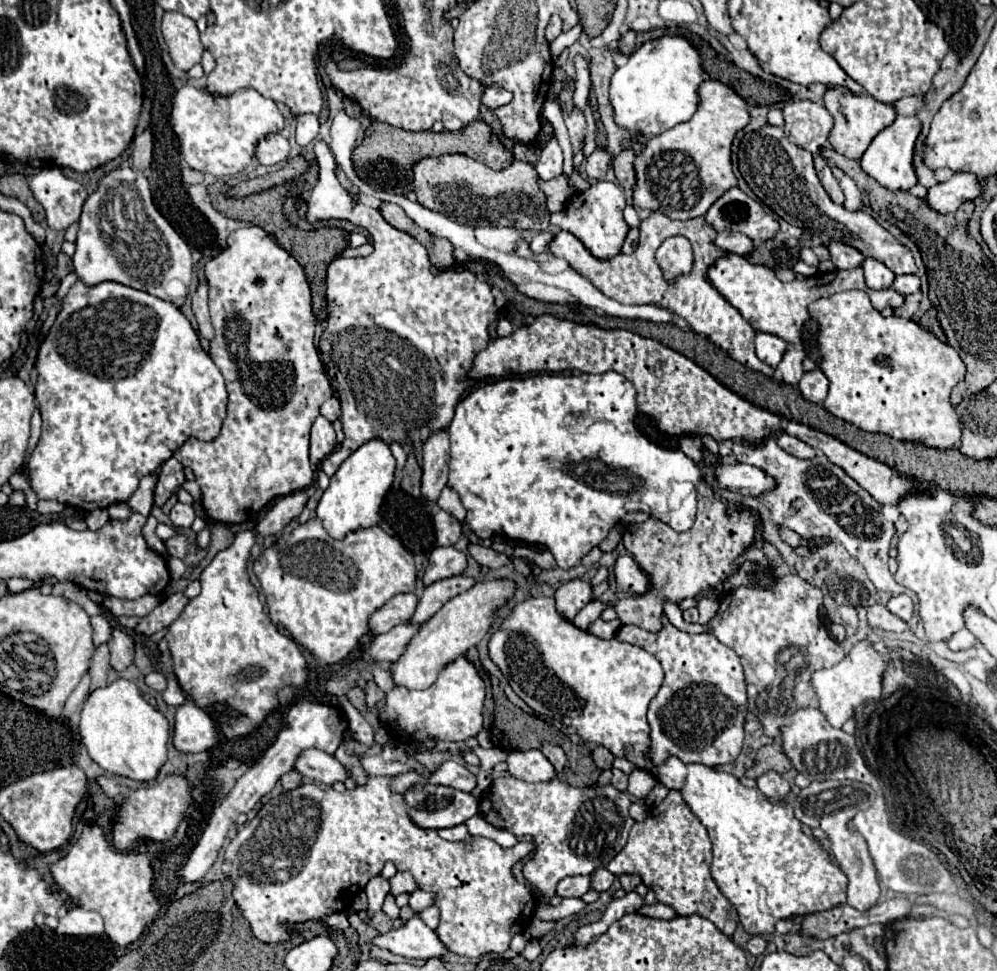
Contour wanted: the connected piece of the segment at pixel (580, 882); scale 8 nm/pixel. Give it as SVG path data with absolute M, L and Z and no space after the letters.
M565 877L557 883L555 891L559 897L581 897L585 891L589 891L589 877Z

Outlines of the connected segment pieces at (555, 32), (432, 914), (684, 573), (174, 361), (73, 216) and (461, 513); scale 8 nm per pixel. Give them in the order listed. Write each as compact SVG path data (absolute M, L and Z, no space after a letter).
M553 15L551 21L549 21L549 25L547 25L547 29L545 29L545 39L553 41L555 37L559 37L559 33L561 33L561 17Z
M431 905L431 907L427 907L425 911L421 911L421 919L425 921L427 927L437 929L437 923L439 923L439 911L437 911L437 905Z
M699 483L697 487L697 519L689 531L677 533L667 523L653 517L645 523L627 527L623 543L645 575L649 575L649 591L611 603L617 611L617 619L623 625L633 623L651 633L661 631L663 605L667 601L679 605L683 599L695 597L697 593L725 581L737 569L735 561L753 541L753 533L755 515L751 511L735 511L733 515L727 515L725 503L713 497L713 489L707 483Z
M79 279L69 289L69 293L63 301L63 309L59 311L53 327L49 329L49 333L39 349L37 371L39 371L39 379L37 379L37 387L35 387L35 397L41 405L43 427L41 427L39 443L35 445L35 449L27 461L29 483L39 499L53 499L53 501L59 501L63 505L81 507L85 511L105 509L111 503L129 501L129 497L137 489L141 477L157 471L159 465L163 461L167 461L173 455L173 451L177 447L181 447L189 437L197 437L203 441L215 439L219 435L221 423L223 423L225 413L227 413L227 391L225 391L223 375L217 369L217 365L211 361L211 357L201 349L199 339L197 339L191 323L187 321L187 317L173 303L167 303L159 297L145 293L145 291L137 291L133 287L127 287L127 285L121 285L115 281L103 281L103 283L87 289L87 285L81 283L81 279Z
M45 167L33 179L29 179L33 197L45 209L47 225L55 231L67 229L79 221L81 207L87 199L85 187L61 173L59 167Z
M445 486L437 501L437 505L440 508L445 509L447 513L455 515L459 521L463 521L463 519L465 519L465 507L463 507L463 503L461 503L459 495L457 495L451 487Z

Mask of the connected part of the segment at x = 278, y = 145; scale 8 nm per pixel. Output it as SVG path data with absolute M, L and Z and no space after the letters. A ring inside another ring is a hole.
M265 135L255 151L255 157L259 159L261 165L277 165L281 161L285 161L289 155L289 141L281 135Z

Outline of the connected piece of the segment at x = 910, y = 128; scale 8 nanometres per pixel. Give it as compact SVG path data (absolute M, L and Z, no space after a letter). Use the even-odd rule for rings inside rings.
M897 115L897 119L871 141L871 145L867 147L867 151L859 161L861 169L887 189L907 191L909 187L917 185L917 175L913 171L913 147L919 131L921 131L921 121L917 117Z

